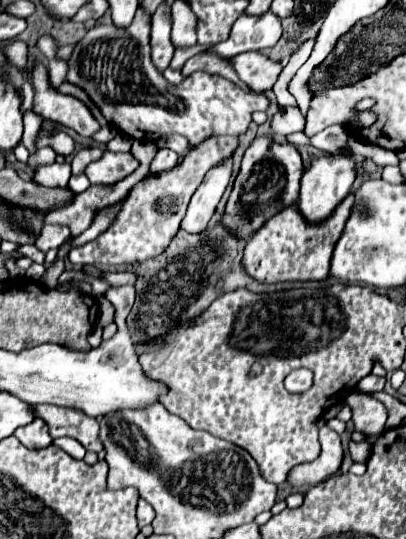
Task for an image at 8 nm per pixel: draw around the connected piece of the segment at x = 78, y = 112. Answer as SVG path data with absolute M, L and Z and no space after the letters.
M41 64L35 66L33 86L35 86L33 112L39 114L43 120L53 120L87 138L99 130L99 124L91 116L91 112L77 98L59 94L55 88L49 88L47 70Z

